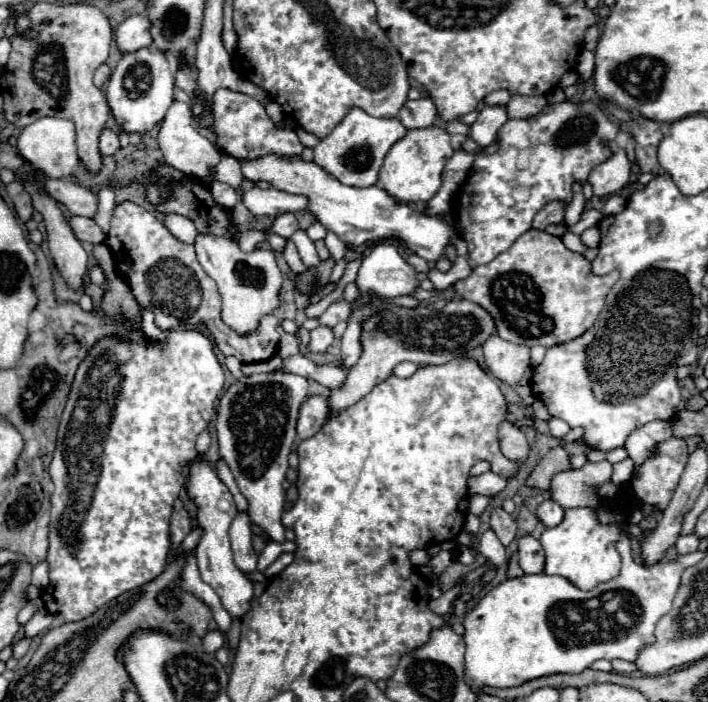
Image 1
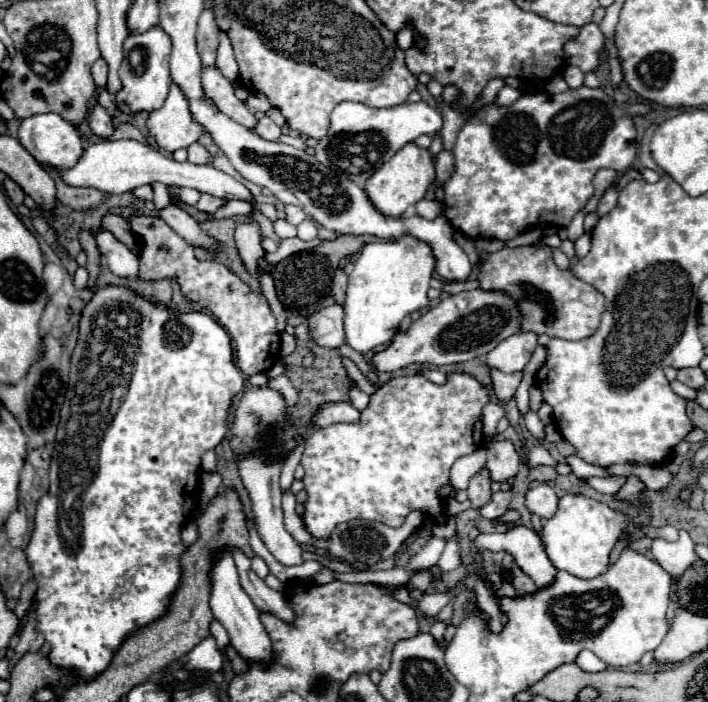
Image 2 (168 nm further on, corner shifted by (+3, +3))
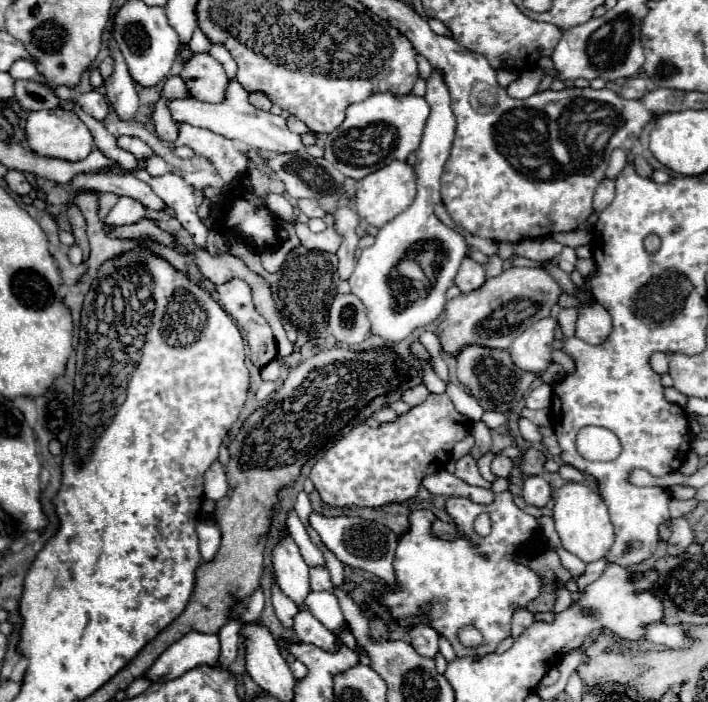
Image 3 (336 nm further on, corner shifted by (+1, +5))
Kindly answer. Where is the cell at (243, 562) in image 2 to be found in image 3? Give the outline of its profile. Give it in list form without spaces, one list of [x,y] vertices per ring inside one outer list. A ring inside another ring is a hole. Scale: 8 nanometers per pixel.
[[[298,610],[292,622],[292,630],[300,642],[310,642],[324,650],[334,650],[334,634],[328,628],[324,628],[324,624],[320,624],[310,612]]]

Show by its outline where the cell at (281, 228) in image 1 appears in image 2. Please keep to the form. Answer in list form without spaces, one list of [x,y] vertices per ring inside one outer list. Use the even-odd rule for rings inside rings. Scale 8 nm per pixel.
[[[286,206],[286,220],[288,222],[292,222],[292,224],[298,226],[306,218],[308,218],[308,214],[300,206]]]

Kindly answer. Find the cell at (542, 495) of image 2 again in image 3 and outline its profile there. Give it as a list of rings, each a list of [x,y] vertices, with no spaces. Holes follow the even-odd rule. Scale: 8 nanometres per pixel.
[[[528,476],[522,484],[522,498],[538,508],[544,508],[552,498],[552,486],[542,476]]]

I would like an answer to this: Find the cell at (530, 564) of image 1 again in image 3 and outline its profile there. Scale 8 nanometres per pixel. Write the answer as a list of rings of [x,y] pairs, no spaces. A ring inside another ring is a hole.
[[[558,584],[558,592],[556,592],[556,602],[554,602],[554,612],[562,612],[564,608],[568,608],[568,604],[572,602],[572,594],[568,592],[566,586]]]

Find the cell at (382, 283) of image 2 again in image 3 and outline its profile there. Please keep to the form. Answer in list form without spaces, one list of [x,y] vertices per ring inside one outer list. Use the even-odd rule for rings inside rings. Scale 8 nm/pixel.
[[[436,70],[432,72],[424,98],[430,104],[432,112],[426,122],[424,136],[418,148],[418,160],[414,166],[416,176],[418,176],[418,194],[414,202],[400,216],[396,216],[394,220],[390,220],[378,230],[376,242],[362,250],[356,262],[356,270],[352,272],[348,280],[354,296],[358,296],[362,304],[366,306],[366,314],[372,324],[372,334],[384,338],[386,342],[400,342],[408,338],[416,328],[428,326],[440,318],[446,304],[444,292],[454,284],[458,266],[462,258],[468,254],[468,244],[464,242],[464,238],[458,232],[444,226],[434,216],[434,206],[440,202],[440,176],[448,160],[448,152],[454,140],[454,128],[456,128],[456,120],[450,110],[450,94],[440,72]],[[414,250],[432,252],[428,258],[424,256],[424,260],[420,262],[422,268],[426,268],[424,272],[426,272],[428,282],[408,280],[396,272],[398,262],[404,260],[408,252],[414,252]]]

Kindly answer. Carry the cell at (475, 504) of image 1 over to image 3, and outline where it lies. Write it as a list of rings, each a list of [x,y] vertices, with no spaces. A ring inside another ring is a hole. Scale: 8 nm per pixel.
[[[496,454],[494,460],[492,460],[492,472],[494,472],[496,476],[508,478],[510,470],[512,470],[512,458],[508,458],[508,456],[504,456],[504,454]]]

